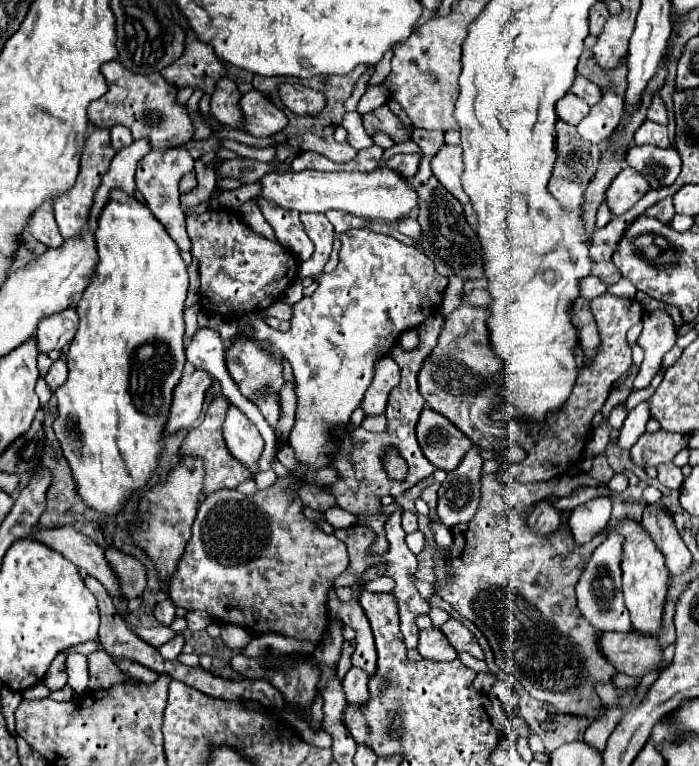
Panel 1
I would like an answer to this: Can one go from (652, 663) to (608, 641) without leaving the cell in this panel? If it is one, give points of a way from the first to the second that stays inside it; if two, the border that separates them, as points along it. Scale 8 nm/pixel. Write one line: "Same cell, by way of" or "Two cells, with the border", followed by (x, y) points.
Same cell, by way of (621, 656)

